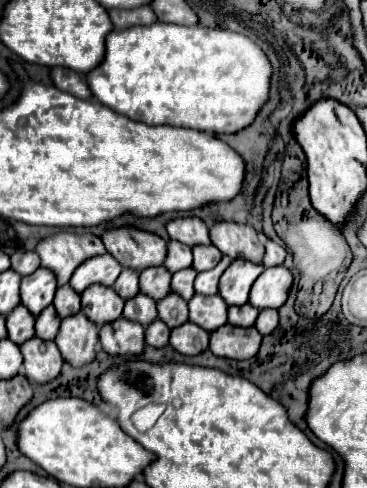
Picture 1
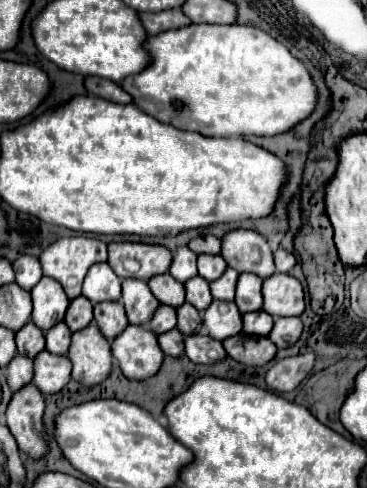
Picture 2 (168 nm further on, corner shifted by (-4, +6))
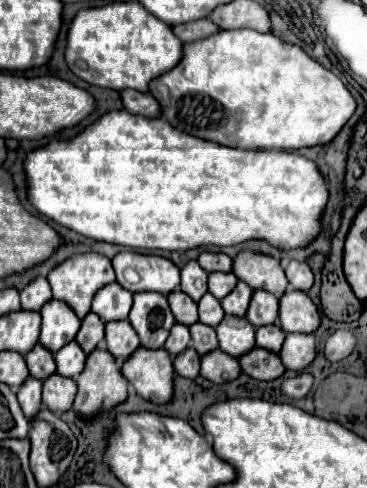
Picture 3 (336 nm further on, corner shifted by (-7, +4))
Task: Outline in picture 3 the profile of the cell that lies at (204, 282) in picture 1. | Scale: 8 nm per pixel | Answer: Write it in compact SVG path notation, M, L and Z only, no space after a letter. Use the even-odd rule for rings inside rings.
M239 282L237 288L235 288L235 292L231 292L231 296L225 296L225 300L221 300L221 306L223 306L225 314L241 318L241 316L247 314L251 296L253 296L251 288L247 288L243 282Z

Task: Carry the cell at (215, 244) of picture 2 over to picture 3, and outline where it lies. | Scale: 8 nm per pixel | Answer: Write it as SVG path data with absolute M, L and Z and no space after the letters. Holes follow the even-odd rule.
M203 252L197 262L205 272L231 272L233 266L233 260L223 252Z

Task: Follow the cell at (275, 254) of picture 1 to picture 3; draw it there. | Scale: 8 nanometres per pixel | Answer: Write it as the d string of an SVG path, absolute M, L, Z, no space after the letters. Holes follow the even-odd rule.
M291 260L285 268L285 274L289 278L289 284L293 286L293 290L303 290L303 292L309 292L315 278L313 278L313 272L309 268L309 264L305 262L297 262L297 260Z

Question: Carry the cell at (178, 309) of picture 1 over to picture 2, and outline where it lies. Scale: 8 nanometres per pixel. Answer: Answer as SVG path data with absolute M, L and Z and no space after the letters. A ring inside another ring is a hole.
M184 302L182 306L178 306L178 308L176 308L176 318L178 318L176 328L178 328L184 336L190 336L190 334L198 334L198 332L202 332L200 310L196 310L192 304Z

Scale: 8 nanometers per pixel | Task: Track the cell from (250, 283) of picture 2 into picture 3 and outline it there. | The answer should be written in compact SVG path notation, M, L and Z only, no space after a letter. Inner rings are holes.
M253 292L251 306L247 310L247 320L255 326L269 326L275 324L279 318L279 300L269 292Z

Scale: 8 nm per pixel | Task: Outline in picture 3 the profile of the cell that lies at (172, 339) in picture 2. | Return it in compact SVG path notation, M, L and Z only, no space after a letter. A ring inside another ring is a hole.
M189 348L181 356L177 356L173 364L175 364L175 372L179 376L195 380L199 376L199 370L201 370L201 356L193 348Z

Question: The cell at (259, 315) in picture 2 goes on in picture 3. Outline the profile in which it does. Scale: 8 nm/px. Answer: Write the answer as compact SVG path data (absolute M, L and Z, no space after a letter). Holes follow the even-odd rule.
M267 326L267 328L257 328L257 346L279 354L281 346L283 346L285 334L281 328L277 326Z

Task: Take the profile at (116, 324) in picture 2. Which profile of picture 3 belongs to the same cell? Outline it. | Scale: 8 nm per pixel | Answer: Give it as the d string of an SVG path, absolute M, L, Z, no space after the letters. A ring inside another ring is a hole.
M121 320L119 324L105 324L105 346L115 360L127 360L141 344L129 320Z

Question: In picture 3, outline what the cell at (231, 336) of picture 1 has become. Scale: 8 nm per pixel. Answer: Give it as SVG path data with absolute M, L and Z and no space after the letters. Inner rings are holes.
M255 348L247 356L241 356L239 364L245 374L249 374L255 380L263 380L263 382L277 380L285 372L285 366L281 364L279 356L263 348Z

